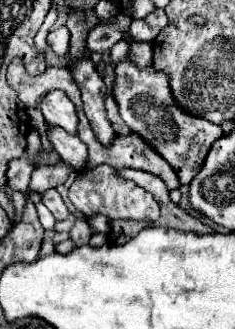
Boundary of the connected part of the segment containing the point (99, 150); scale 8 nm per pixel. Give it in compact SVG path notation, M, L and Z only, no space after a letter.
M82 112L82 140L84 140L84 144L88 146L88 168L94 168L94 166L98 166L98 164L108 164L108 166L112 166L112 168L116 168L116 170L118 170L118 168L138 168L138 170L146 170L146 172L152 172L152 174L160 176L160 178L166 182L168 190L180 188L176 170L174 170L142 136L138 136L136 132L132 132L130 136L116 136L110 146L102 146L102 144L98 142L98 138L96 138L92 126L90 126L90 120L88 120L86 114Z

